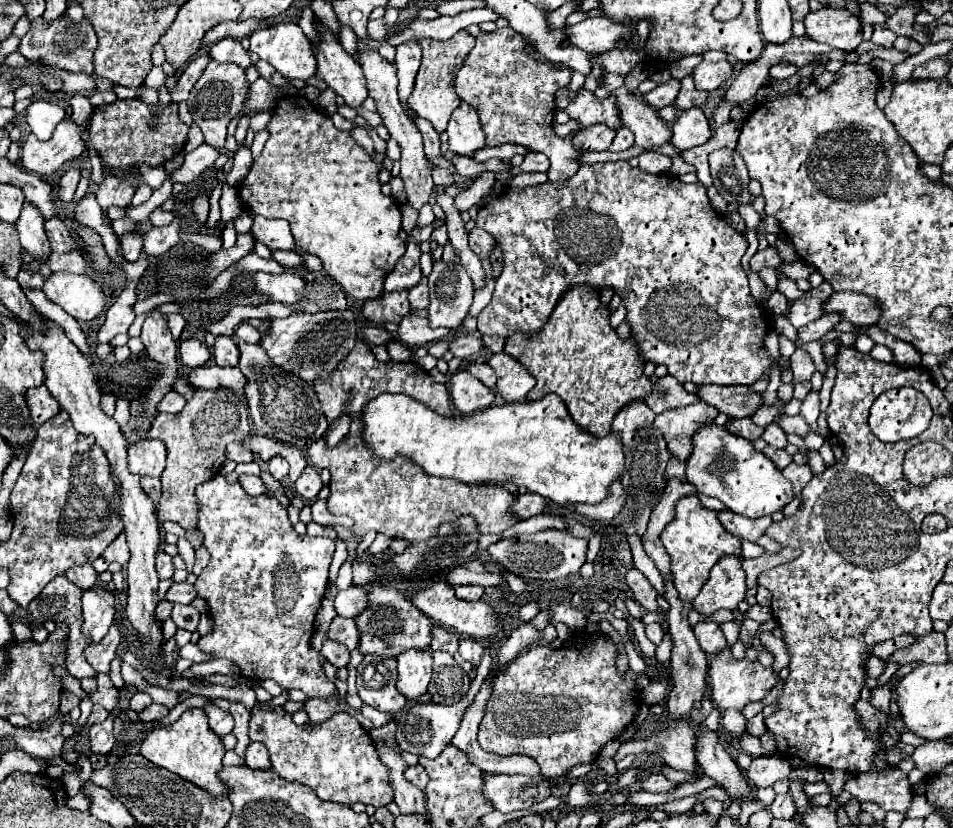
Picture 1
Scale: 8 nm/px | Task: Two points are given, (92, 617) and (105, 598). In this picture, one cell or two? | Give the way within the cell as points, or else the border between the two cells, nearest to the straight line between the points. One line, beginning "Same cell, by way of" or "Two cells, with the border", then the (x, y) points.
Same cell, by way of (98, 610)

